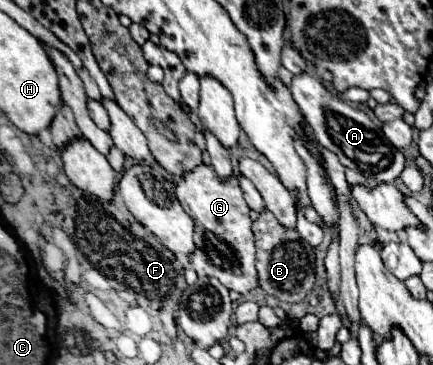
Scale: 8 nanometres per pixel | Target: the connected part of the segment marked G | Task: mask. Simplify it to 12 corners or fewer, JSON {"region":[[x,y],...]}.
{"region":[[211,164],[175,178],[199,276],[257,286],[249,206]]}

